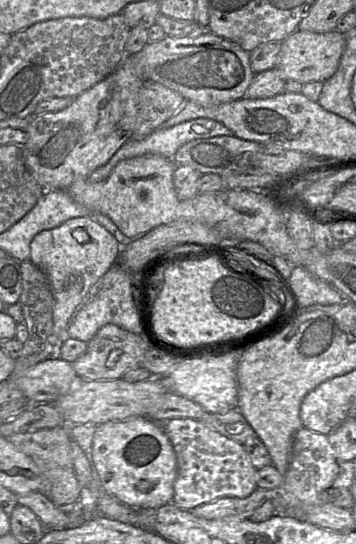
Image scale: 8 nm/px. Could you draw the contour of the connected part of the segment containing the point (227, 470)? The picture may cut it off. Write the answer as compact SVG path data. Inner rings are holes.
M191 418L168 420L164 433L177 458L173 503L178 508L191 510L222 497L245 498L258 488L257 470L240 443Z

